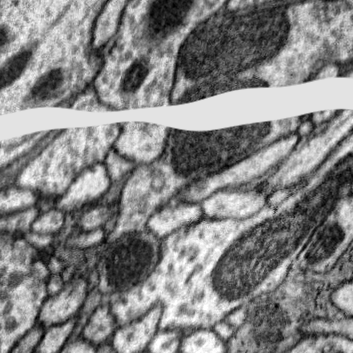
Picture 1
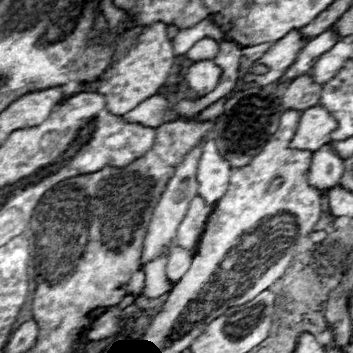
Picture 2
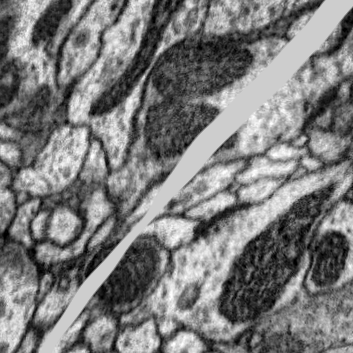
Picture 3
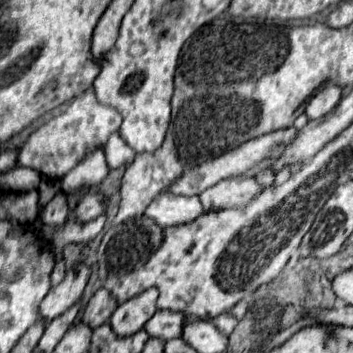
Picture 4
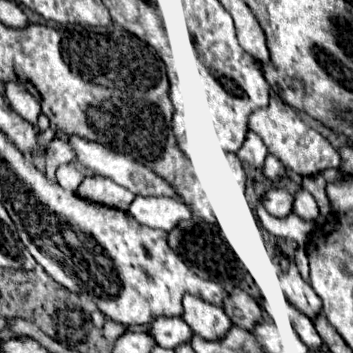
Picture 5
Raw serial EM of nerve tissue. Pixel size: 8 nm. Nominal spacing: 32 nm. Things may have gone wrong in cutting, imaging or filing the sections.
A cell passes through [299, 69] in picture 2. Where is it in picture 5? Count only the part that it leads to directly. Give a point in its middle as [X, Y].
[304, 326]

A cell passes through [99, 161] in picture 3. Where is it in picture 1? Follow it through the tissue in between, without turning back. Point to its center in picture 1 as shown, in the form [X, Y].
[118, 167]

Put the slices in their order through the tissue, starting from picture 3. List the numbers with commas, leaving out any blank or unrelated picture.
3, 2, 5, 4, 1

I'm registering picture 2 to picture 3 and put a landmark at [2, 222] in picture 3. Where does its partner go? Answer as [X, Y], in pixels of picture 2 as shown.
[195, 12]

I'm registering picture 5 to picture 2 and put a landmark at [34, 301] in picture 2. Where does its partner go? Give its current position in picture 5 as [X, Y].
[48, 29]

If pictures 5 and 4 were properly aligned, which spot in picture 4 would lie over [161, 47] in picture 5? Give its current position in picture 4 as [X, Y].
[179, 40]

